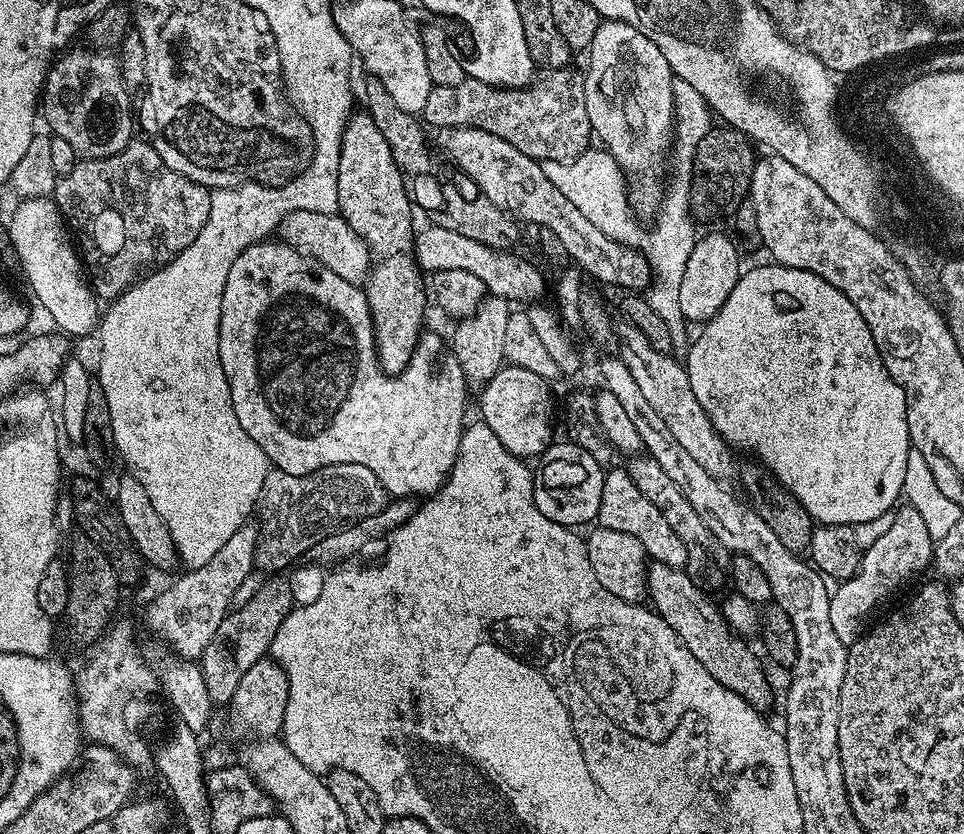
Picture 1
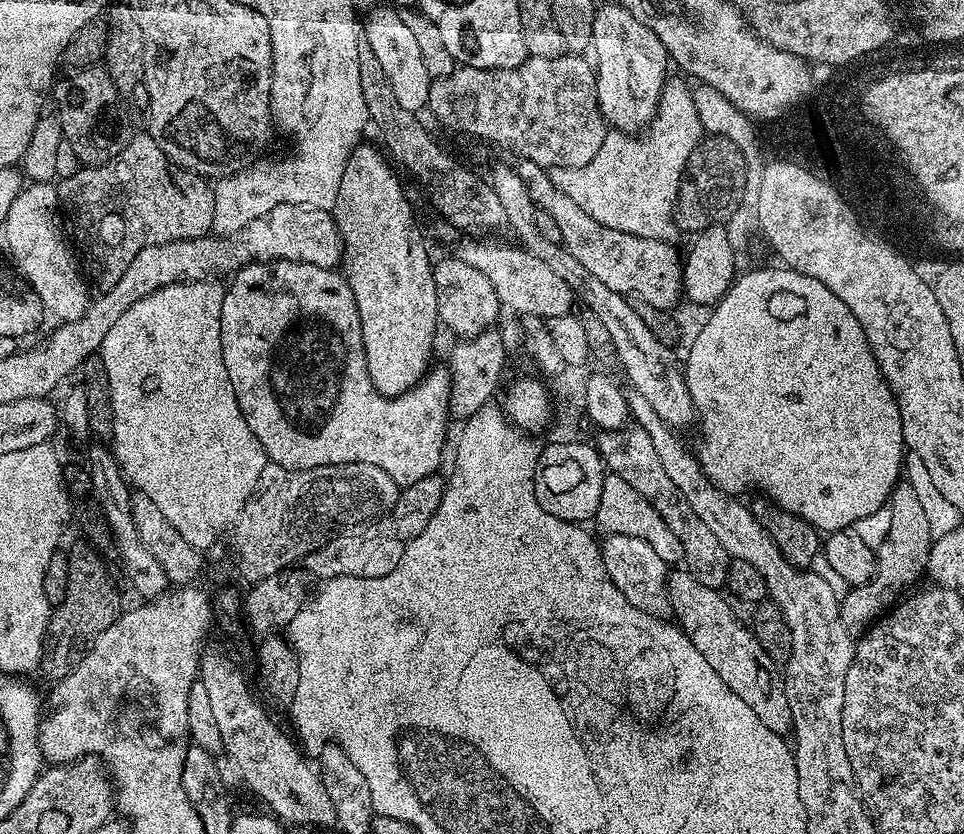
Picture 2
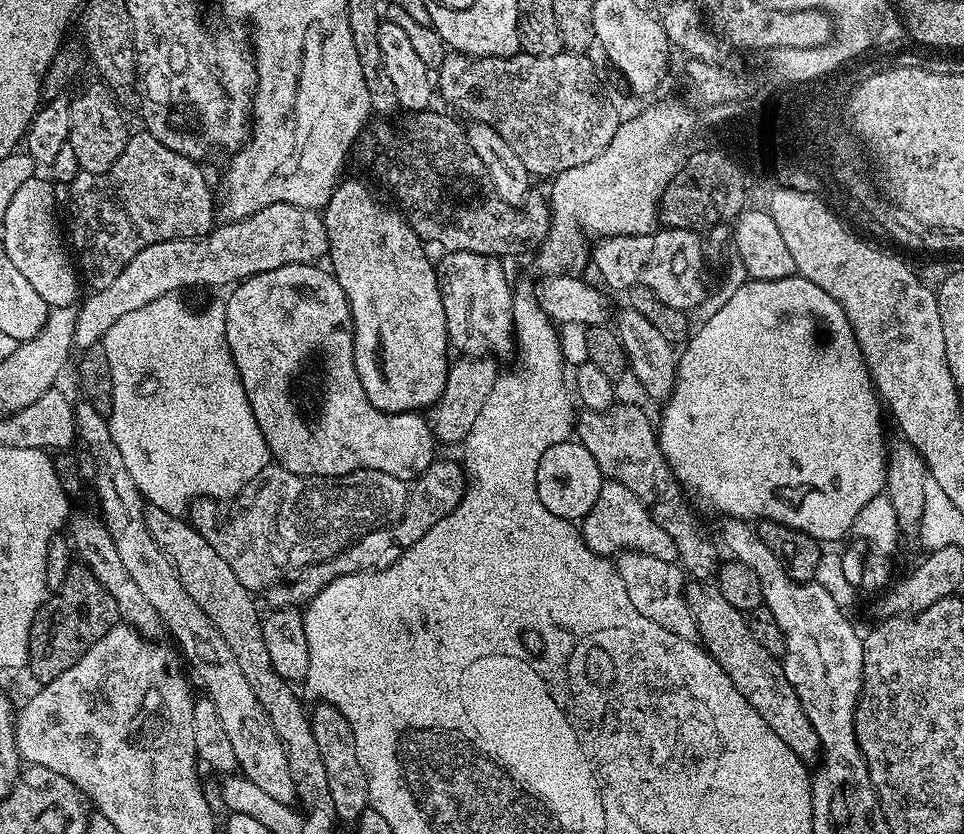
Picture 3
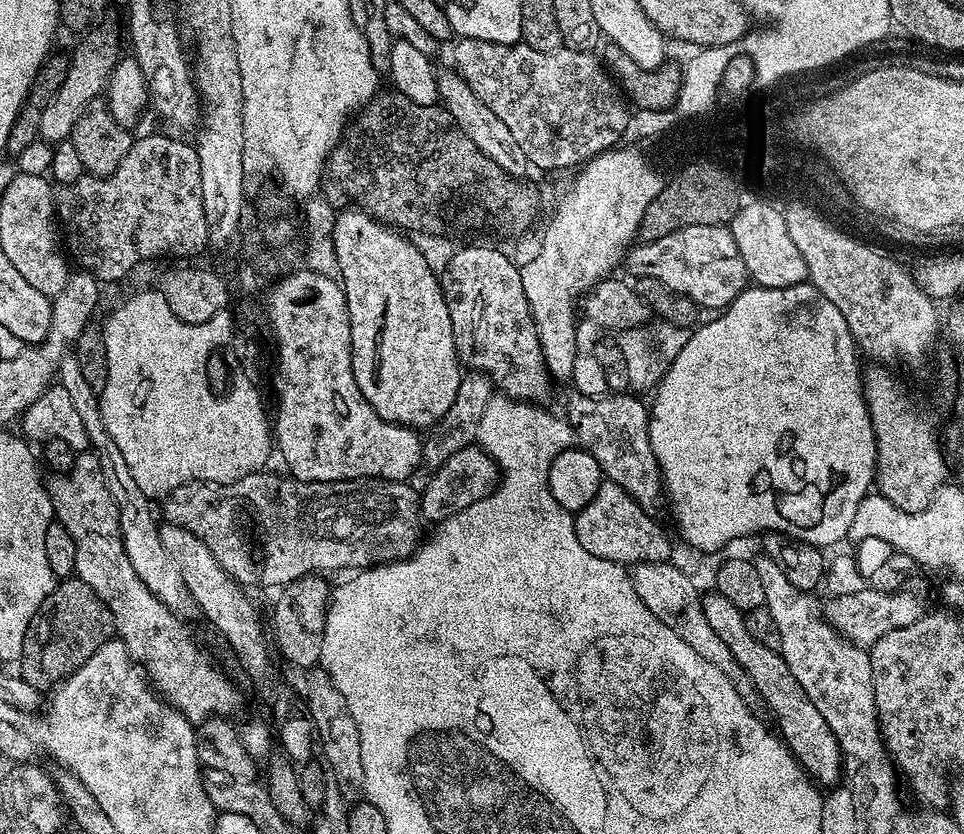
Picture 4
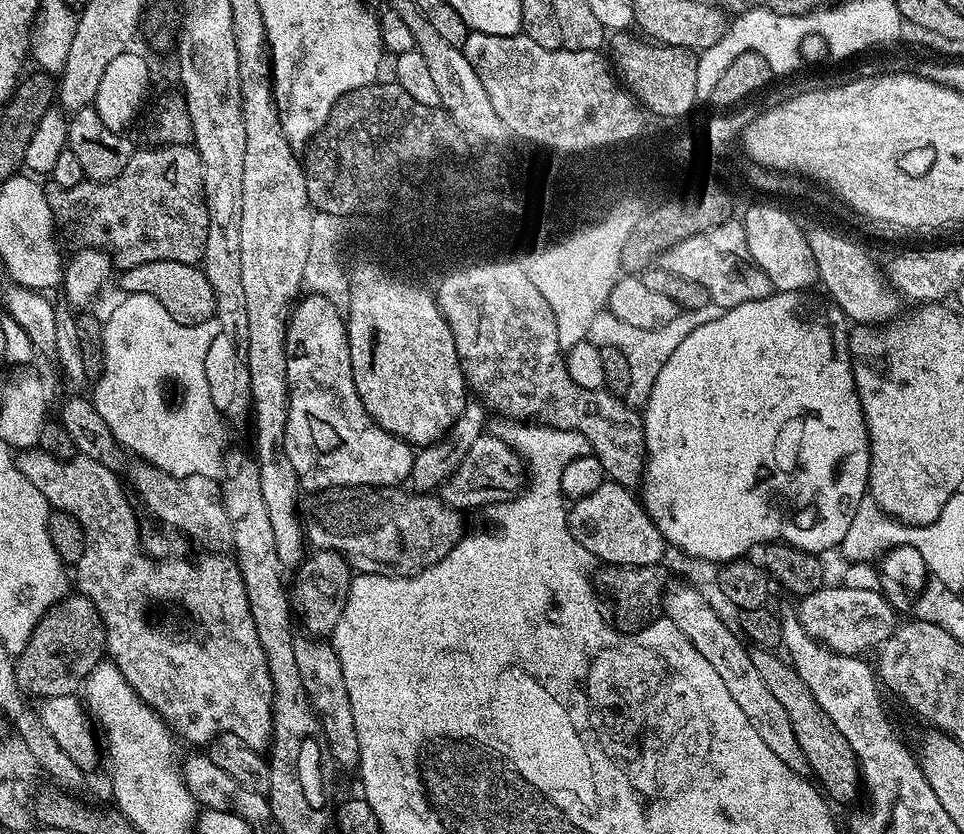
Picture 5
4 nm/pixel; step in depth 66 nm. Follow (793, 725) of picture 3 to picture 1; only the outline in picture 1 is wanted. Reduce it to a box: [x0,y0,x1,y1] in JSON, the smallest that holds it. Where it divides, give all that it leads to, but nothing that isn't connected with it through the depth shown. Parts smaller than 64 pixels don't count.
[647,562,772,709]

